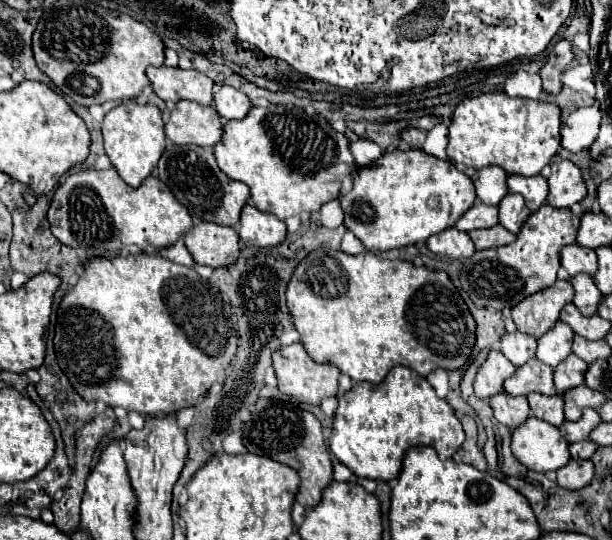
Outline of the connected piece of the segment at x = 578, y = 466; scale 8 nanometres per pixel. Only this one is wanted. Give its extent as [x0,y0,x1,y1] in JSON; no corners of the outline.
[557,460,593,490]

